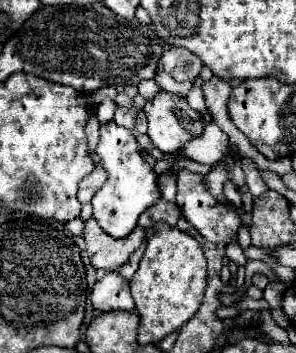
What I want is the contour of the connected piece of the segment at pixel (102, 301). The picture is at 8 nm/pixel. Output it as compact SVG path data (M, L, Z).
M118 273L104 275L92 289L92 305L100 311L132 311L134 299L130 295L130 285Z

